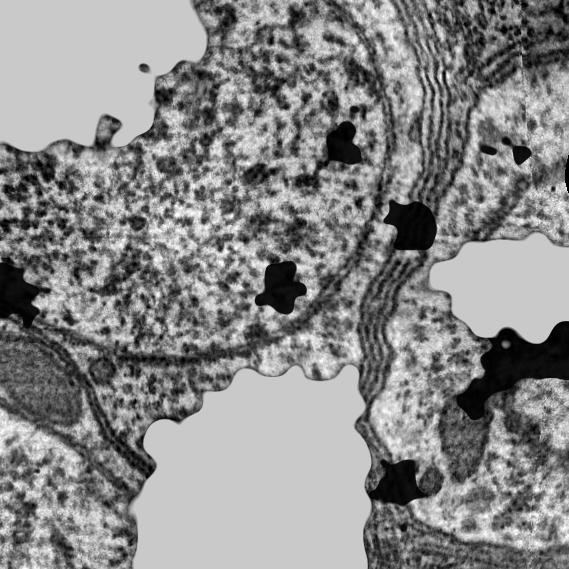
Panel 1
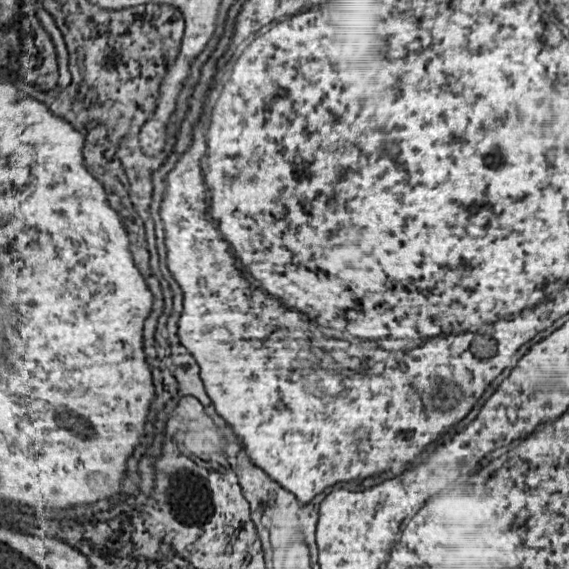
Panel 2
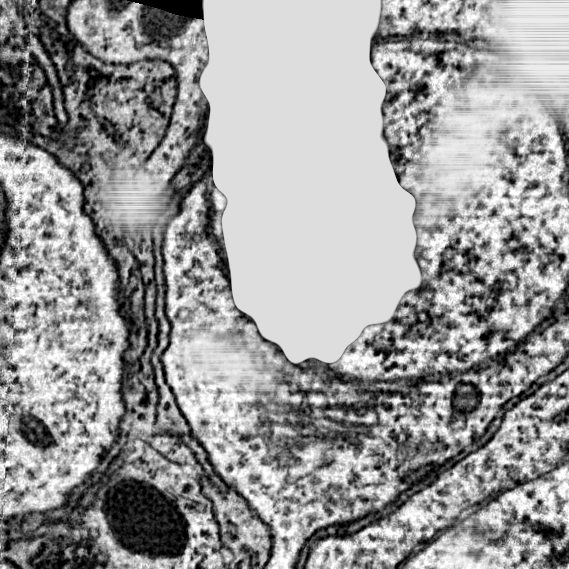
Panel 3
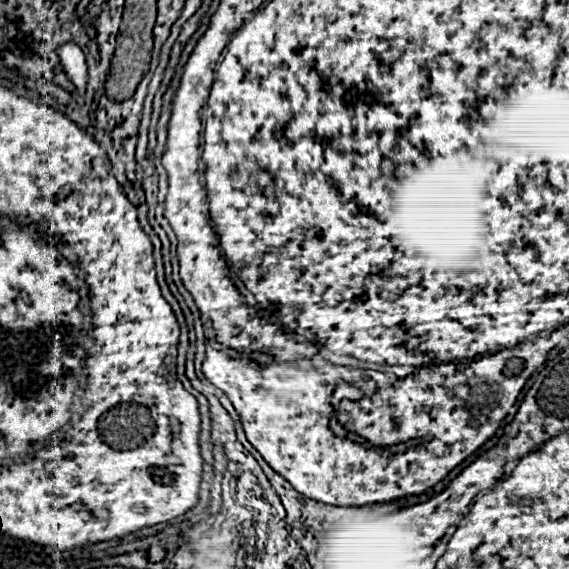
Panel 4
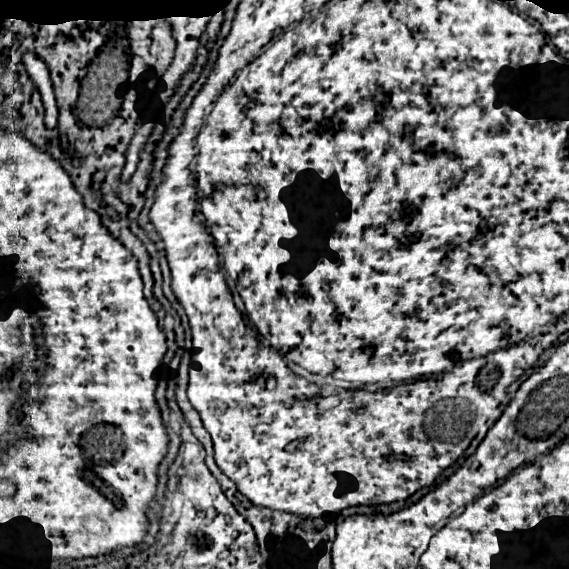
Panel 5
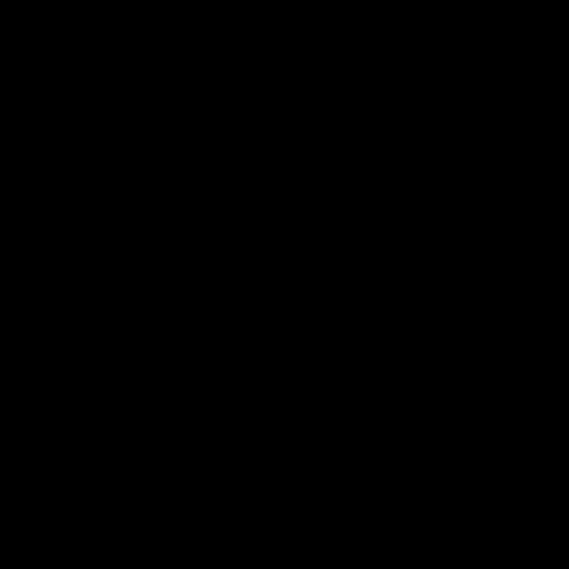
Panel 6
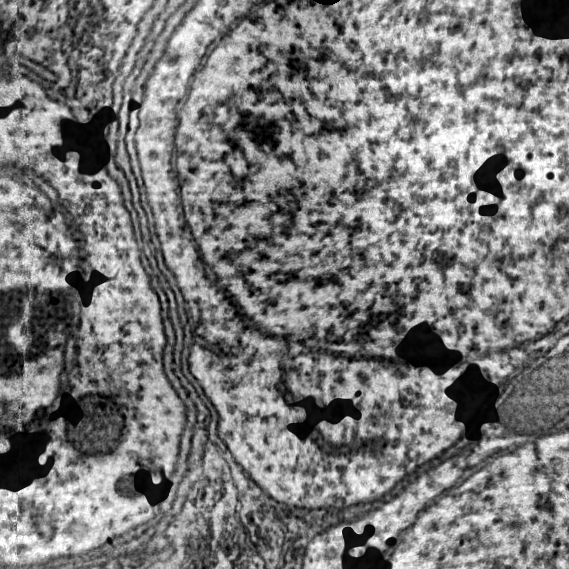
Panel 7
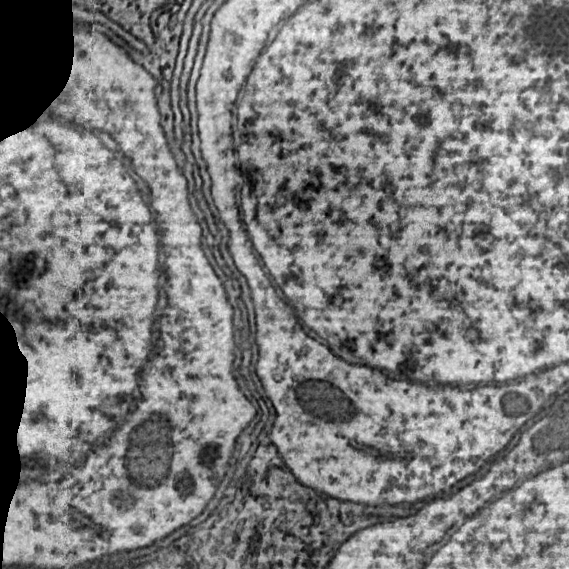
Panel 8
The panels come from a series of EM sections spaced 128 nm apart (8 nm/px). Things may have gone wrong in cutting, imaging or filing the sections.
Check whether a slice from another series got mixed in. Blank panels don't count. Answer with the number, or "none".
none

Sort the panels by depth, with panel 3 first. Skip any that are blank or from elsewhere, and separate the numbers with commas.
3, 2, 5, 4, 7, 1, 8

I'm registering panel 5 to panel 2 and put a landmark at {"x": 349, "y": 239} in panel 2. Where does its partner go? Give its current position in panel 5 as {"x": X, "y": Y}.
{"x": 347, "y": 270}

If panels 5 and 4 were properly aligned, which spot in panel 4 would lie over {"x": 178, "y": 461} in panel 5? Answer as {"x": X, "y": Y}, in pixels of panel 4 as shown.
{"x": 203, "y": 427}

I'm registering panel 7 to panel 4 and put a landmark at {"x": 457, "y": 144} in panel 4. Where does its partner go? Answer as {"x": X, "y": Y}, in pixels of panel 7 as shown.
{"x": 439, "y": 148}

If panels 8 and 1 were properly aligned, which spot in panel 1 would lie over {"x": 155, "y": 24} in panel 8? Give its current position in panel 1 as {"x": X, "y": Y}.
{"x": 464, "y": 38}

